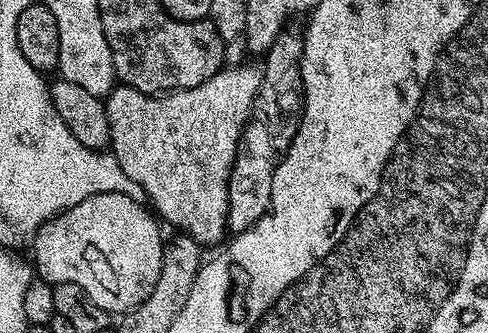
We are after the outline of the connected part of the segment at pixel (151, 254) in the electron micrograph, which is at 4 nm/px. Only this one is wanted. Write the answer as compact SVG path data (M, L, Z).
M128 193L90 195L90 199L82 199L82 203L51 217L36 232L36 239L30 245L31 260L37 274L60 273L59 283L74 283L74 287L82 287L88 298L108 314L123 315L135 305L142 304L150 291L154 291L154 283L158 283L166 244L165 238L160 238L160 228L161 222L153 212L146 207L143 209Z

